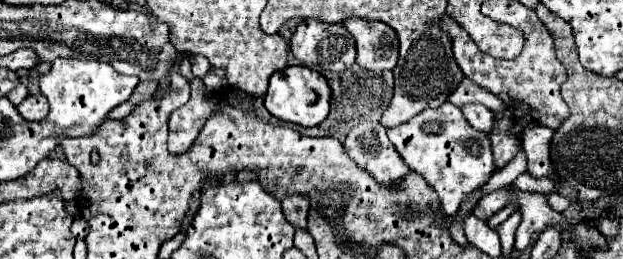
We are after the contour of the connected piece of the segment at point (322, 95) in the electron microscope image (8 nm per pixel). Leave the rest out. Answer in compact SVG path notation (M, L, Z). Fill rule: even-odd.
M288 66L286 70L272 74L268 92L264 96L264 106L272 116L284 122L294 122L304 128L312 128L324 122L330 112L330 86L320 72L314 72L306 66Z

